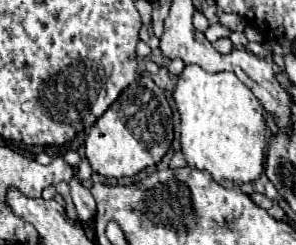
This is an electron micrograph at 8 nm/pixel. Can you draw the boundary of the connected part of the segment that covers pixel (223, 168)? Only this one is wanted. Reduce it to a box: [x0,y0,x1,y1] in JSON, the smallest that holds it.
[173,70,265,188]

